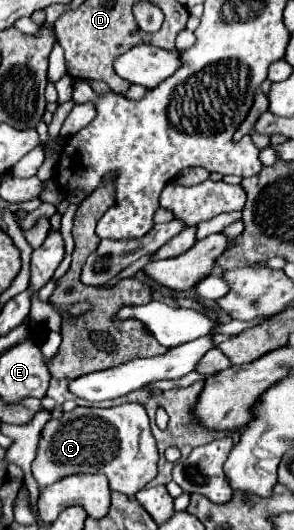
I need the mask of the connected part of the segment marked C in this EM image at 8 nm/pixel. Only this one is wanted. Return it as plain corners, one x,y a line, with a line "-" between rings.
124,403
110,409
76,407
74,411
64,413
62,419
50,421
38,443
32,473
40,489
70,473
104,473
112,491
134,497
134,493
156,477
156,465
158,449
144,407
138,403

